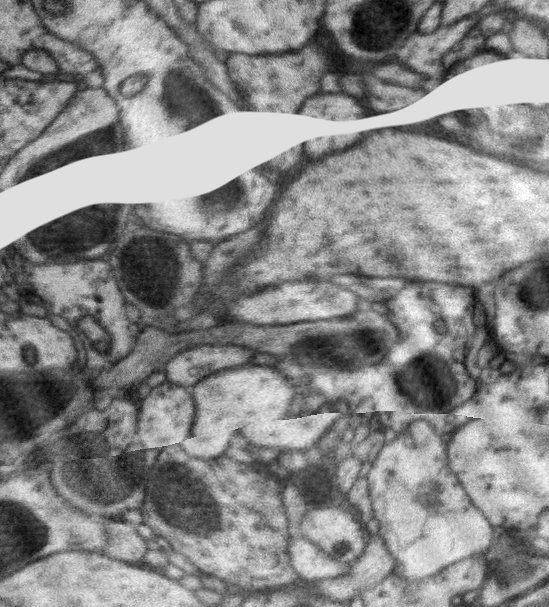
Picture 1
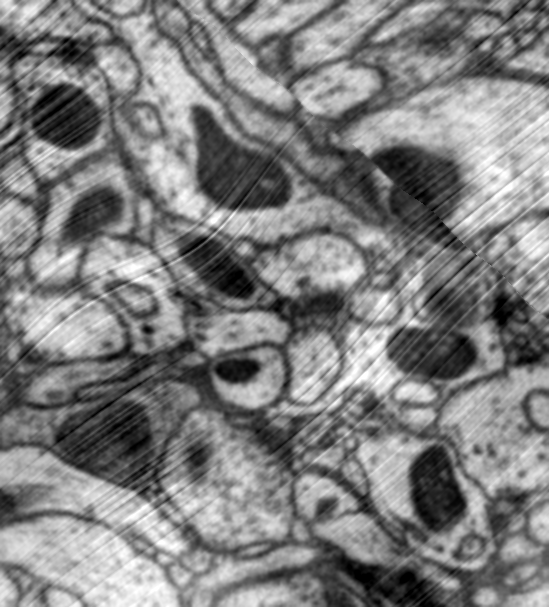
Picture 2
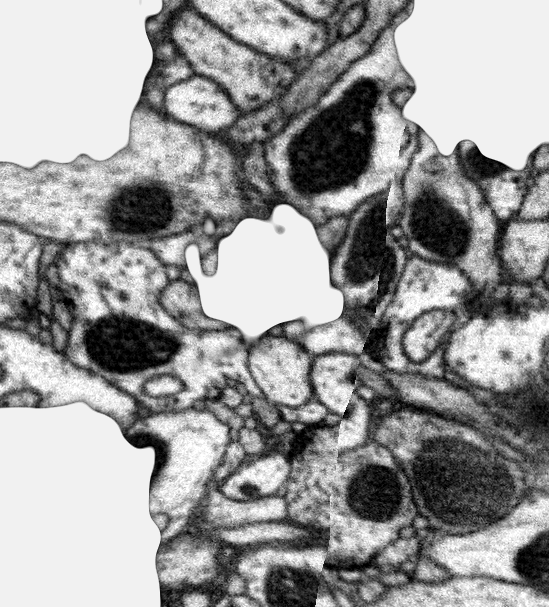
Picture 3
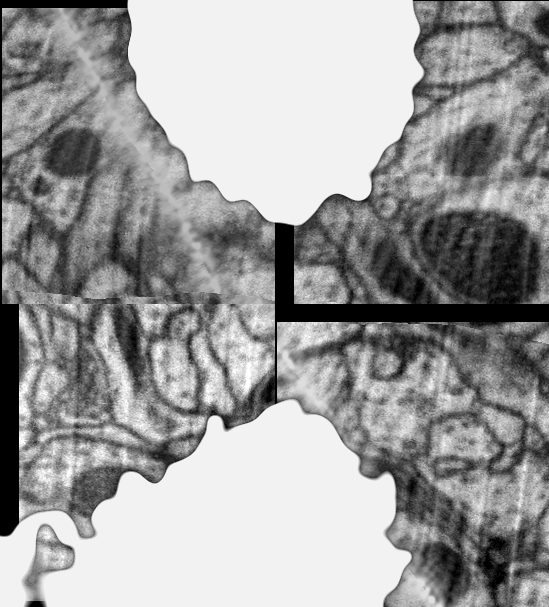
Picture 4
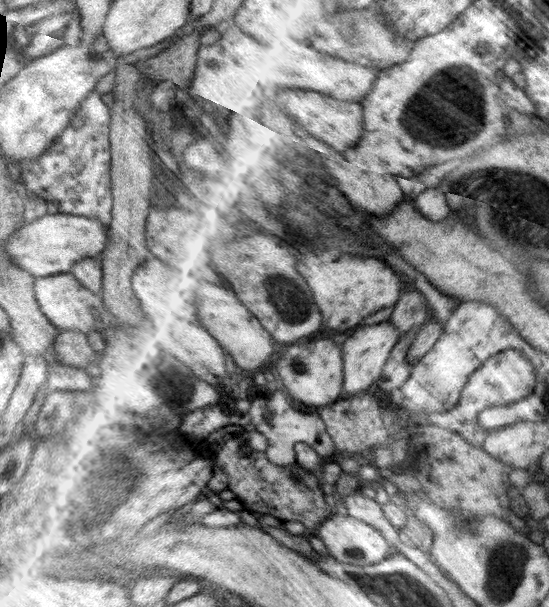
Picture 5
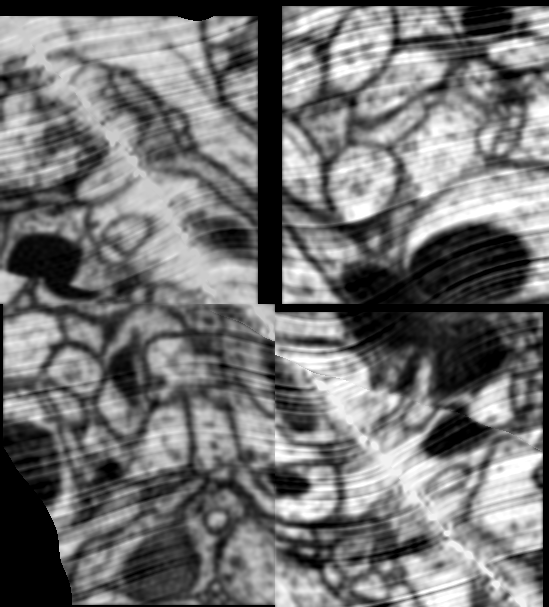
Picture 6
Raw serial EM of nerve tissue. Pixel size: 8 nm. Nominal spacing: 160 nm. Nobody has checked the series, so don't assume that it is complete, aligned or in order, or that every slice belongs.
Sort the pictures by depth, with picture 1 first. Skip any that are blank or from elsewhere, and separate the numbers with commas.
1, 3, 2, 6, 4, 5

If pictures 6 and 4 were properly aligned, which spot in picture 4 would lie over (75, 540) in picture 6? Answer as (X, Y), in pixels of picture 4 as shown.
(35, 435)

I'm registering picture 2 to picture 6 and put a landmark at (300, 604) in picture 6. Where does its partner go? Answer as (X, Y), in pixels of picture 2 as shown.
(245, 491)

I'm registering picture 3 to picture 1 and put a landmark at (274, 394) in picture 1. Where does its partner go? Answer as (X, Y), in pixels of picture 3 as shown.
(261, 369)

